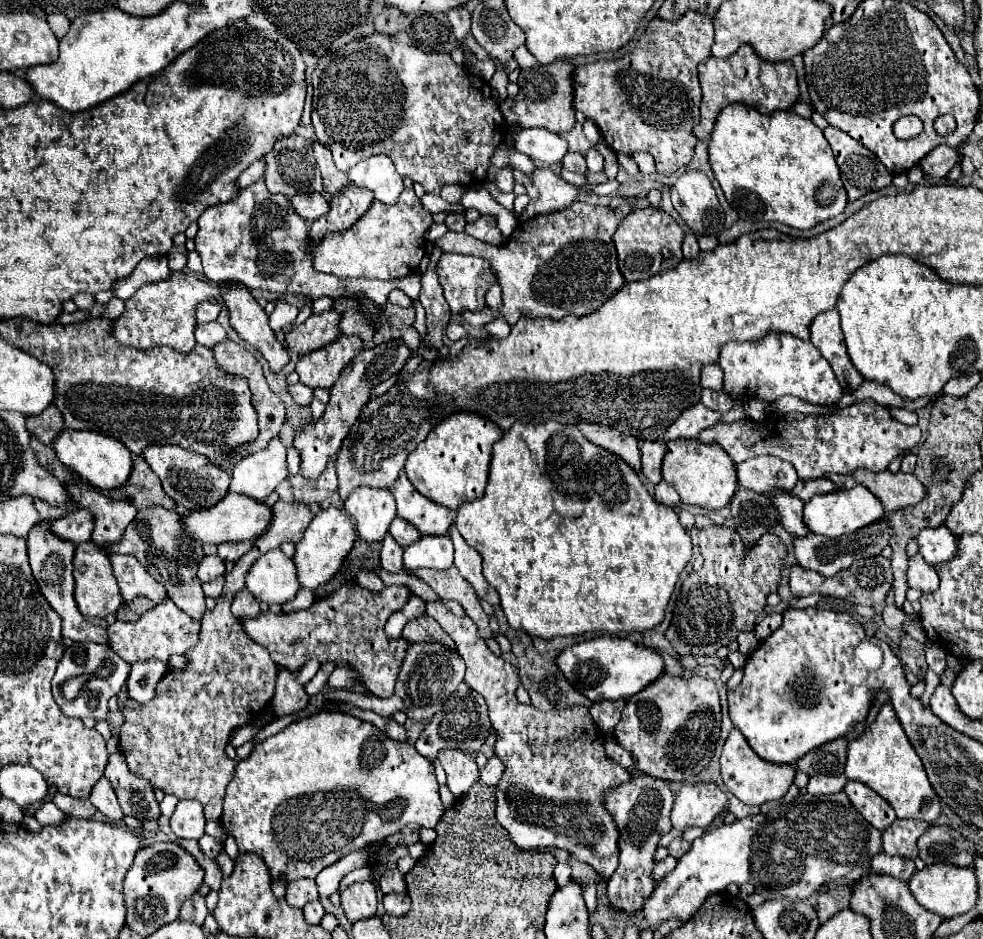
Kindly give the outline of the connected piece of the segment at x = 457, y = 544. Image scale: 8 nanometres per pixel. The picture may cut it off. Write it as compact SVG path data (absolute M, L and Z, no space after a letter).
M456 525L450 527L448 535L450 535L450 539L454 543L454 549L456 549L454 565L458 567L460 575L476 589L476 595L480 599L486 599L490 605L498 605L498 593L496 593L496 589L482 575L482 557L478 555L478 551L472 549L462 539L462 535L456 531Z

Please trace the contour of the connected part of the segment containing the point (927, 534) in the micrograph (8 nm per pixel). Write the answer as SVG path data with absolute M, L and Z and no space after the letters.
M944 525L936 529L922 529L918 533L918 545L924 561L928 561L930 565L952 561L958 551L956 535L952 535Z

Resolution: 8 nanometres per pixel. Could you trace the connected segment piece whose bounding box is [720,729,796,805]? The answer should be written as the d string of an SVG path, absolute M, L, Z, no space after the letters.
M736 729L730 731L730 735L724 743L724 749L720 755L720 765L722 765L722 779L724 779L726 787L730 789L730 793L748 805L762 805L766 801L784 797L796 777L794 767L776 767L774 763L760 759L752 751L752 747L748 747L748 741L744 739L744 735Z

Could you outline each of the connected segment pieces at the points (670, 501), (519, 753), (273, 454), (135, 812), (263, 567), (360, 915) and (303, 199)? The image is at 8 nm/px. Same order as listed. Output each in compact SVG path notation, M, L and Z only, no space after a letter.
M660 481L660 483L656 485L654 499L656 499L658 503L668 505L668 507L674 507L674 505L680 501L680 499L678 499L678 493L674 491L674 487L670 487L666 481Z
M442 601L426 603L426 613L454 639L466 663L464 681L478 691L490 707L488 715L498 731L494 751L506 765L496 785L498 823L522 851L542 847L564 849L578 861L592 865L596 873L608 881L618 867L618 831L602 807L602 795L604 789L624 783L630 773L606 757L604 735L596 729L588 709L568 707L564 711L542 713L532 705L520 705L516 699L516 687L520 685L518 673L502 657L492 655L472 619L456 617Z
M274 437L264 451L240 459L234 465L232 475L232 493L240 493L264 503L276 485L288 477L284 445L278 441L278 437Z
M122 753L110 755L104 777L112 783L124 815L136 817L138 821L160 819L162 813L154 797L152 785L148 785L148 779L140 779L138 775L128 771Z
M272 549L258 557L248 571L248 591L266 605L282 605L294 599L300 589L296 581L296 567L280 549Z
M370 881L352 883L346 891L340 893L342 909L351 923L376 915L376 885Z
M308 193L308 195L296 195L290 199L292 207L300 217L304 217L308 223L316 221L318 217L328 213L328 199L322 193Z

